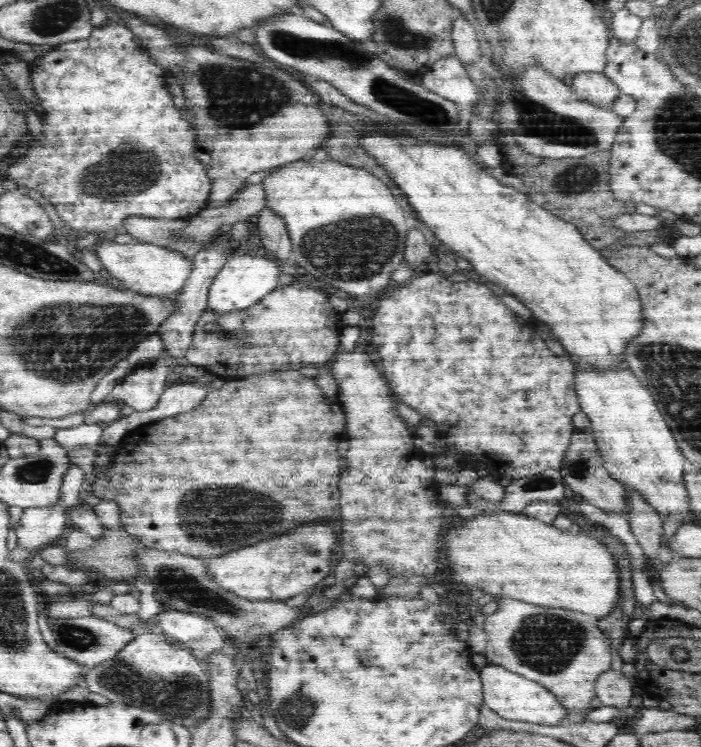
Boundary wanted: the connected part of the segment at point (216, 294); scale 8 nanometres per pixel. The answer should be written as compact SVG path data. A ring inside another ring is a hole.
M242 254L227 256L220 273L211 282L211 288L207 293L207 310L214 314L230 314L234 311L244 311L260 302L267 294L274 292L280 285L280 271L277 262L270 256L251 256Z

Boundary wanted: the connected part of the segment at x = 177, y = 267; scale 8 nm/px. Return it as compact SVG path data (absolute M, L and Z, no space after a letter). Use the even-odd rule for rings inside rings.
M102 242L96 248L96 254L100 256L104 268L110 273L110 277L118 278L126 289L136 291L140 295L155 297L174 297L180 290L184 289L190 277L193 262L179 256L178 251L172 251L162 245L142 243L134 244L110 244Z

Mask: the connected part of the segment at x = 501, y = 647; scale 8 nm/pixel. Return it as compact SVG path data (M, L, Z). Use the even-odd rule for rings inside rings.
M500 597L495 601L497 610L480 620L488 638L487 650L484 653L488 662L502 665L510 672L545 686L560 697L569 714L584 714L590 704L597 702L595 682L598 681L600 673L610 669L612 661L611 641L598 629L597 619L594 616L584 616L582 612L538 606L510 597Z

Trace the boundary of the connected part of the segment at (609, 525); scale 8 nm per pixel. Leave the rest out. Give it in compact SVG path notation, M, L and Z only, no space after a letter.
M592 506L591 520L601 524L624 543L627 547L626 551L630 555L631 565L637 567L638 560L642 560L642 556L645 554L636 537L632 534L629 520L623 514L608 514L597 506Z

